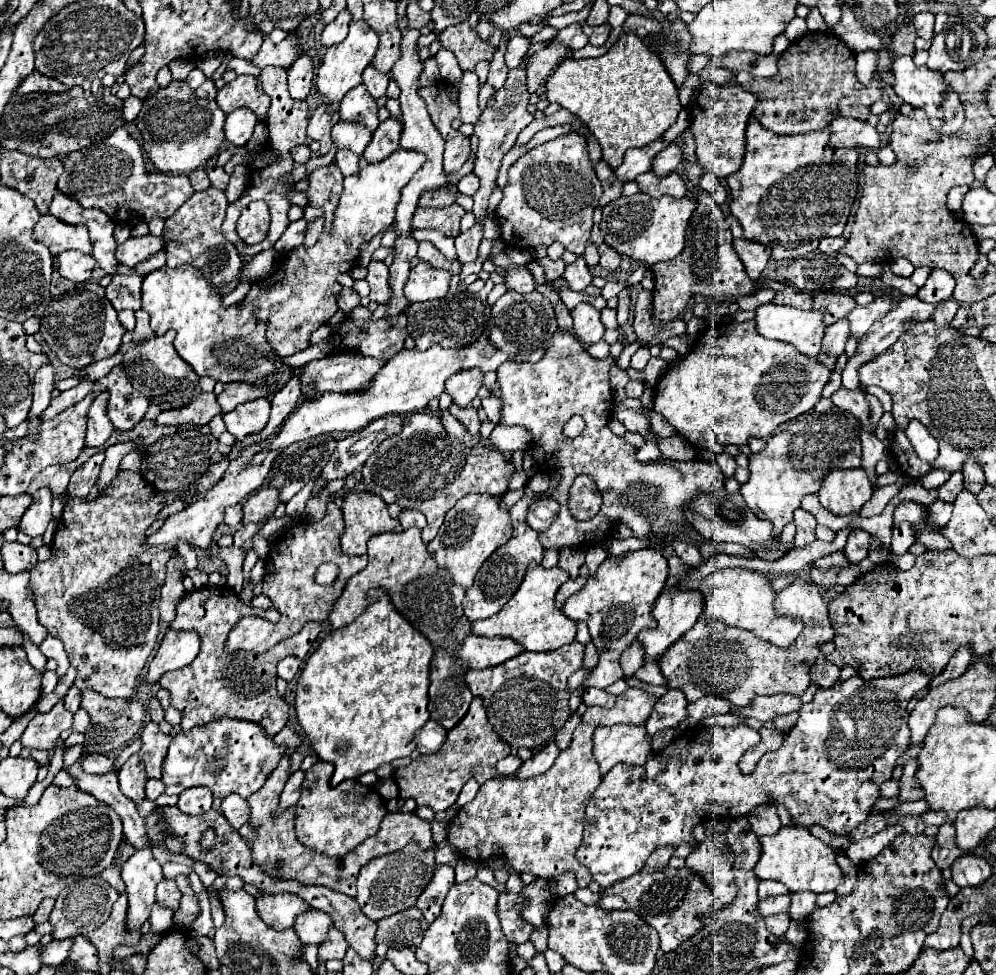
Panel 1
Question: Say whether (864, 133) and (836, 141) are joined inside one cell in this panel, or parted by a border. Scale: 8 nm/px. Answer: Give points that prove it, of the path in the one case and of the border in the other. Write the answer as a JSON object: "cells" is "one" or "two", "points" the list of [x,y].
{"cells":"one","points":[[848,140]]}

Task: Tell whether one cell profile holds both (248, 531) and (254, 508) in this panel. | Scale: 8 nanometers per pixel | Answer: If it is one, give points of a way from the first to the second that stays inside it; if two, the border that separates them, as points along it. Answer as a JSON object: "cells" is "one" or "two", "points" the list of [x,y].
{"cells":"two","points":[[242,525],[247,525],[248,523],[257,524],[261,523],[262,521],[265,521],[266,519],[268,520]]}

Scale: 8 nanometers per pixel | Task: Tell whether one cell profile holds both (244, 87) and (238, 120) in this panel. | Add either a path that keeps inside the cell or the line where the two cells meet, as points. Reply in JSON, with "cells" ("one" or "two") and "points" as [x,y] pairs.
{"cells":"two","points":[[226,114],[232,113],[235,109],[240,109],[241,107],[247,107],[247,109],[255,113],[259,121]]}

